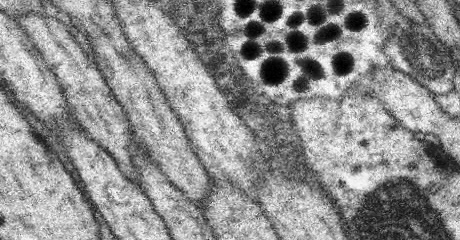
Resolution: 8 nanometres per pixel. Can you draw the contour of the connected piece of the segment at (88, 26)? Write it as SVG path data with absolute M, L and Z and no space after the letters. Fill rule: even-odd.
M72 18L71 22L78 31L82 31L88 38L99 70L104 74L114 97L127 113L134 139L148 148L152 160L158 162L158 166L162 168L166 178L172 184L176 184L176 187L184 191L187 197L201 208L208 193L210 193L210 189L212 189L211 179L196 152L192 150L184 126L180 123L180 118L176 116L176 112L172 110L164 92L156 83L154 72L146 66L144 60L138 55L136 55L135 60L130 56L122 56L114 48L108 34L100 26L96 26L94 21L89 18Z

